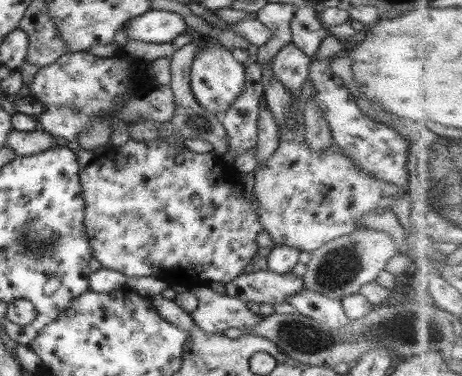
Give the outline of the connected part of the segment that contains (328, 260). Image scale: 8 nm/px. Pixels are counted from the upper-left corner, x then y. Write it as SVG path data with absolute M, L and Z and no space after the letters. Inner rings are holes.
M359 229L311 250L311 257L305 264L306 271L301 279L303 288L327 296L332 300L356 294L362 284L375 280L383 271L384 263L394 256L396 244L390 236L376 230Z

